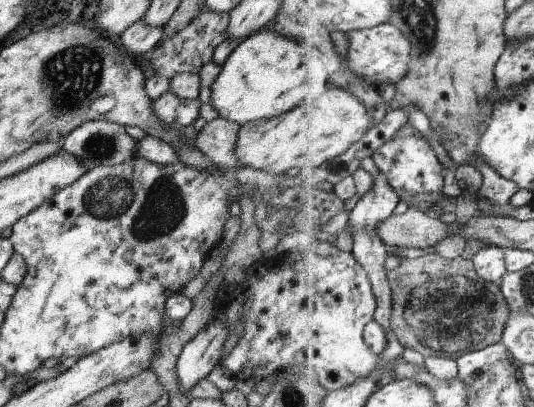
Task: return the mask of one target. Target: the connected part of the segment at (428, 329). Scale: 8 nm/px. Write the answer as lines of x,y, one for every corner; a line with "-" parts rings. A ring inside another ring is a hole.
429,253
415,260
403,261
387,276
393,286
393,328
406,348
418,351
425,358
449,357
457,361
464,354
480,351
503,338
505,322
511,311
508,302
500,285
485,280
476,271
473,260
463,256
450,259
439,253

